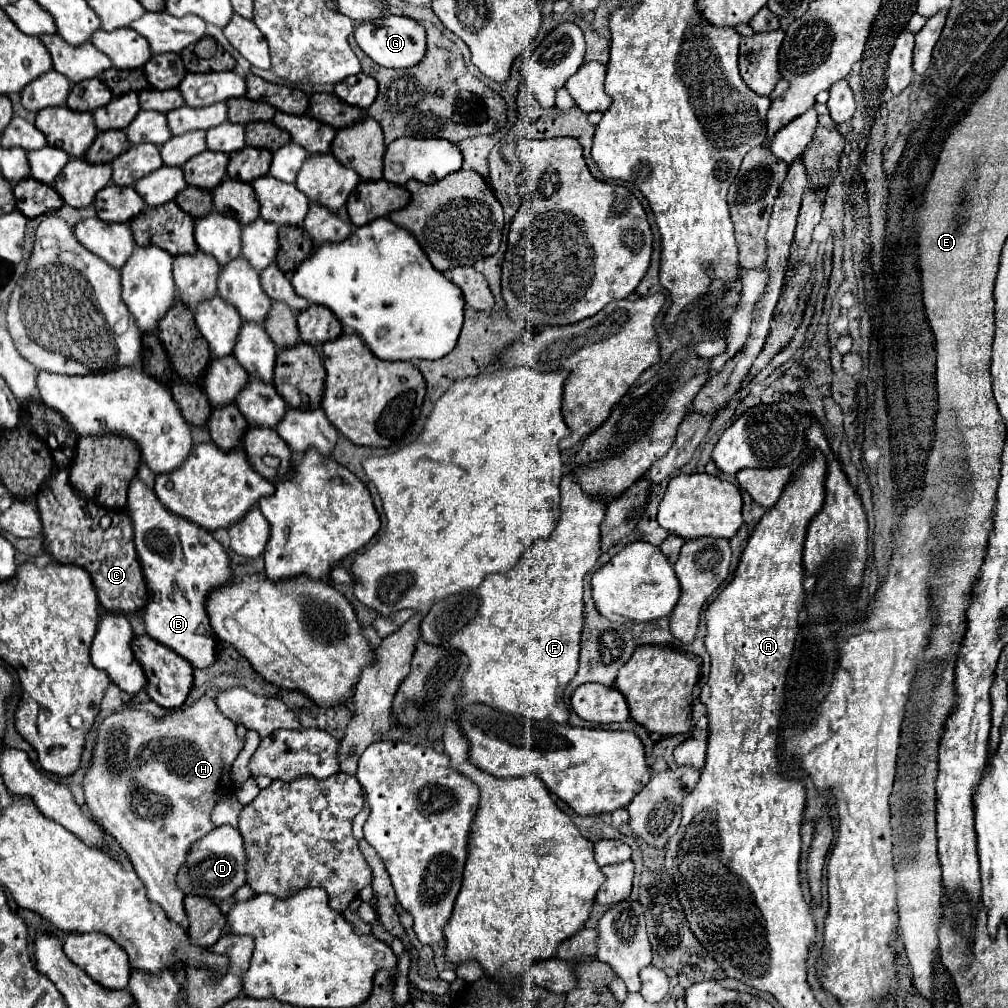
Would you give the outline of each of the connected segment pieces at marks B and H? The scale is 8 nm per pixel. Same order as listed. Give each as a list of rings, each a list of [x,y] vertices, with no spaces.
[[[135,477],[129,485],[129,495],[127,495],[127,513],[133,521],[133,531],[135,531],[135,549],[137,557],[141,561],[143,577],[147,583],[147,605],[141,609],[141,617],[145,621],[147,635],[161,645],[173,649],[181,657],[185,657],[193,667],[205,669],[215,663],[217,651],[219,651],[219,641],[209,625],[209,617],[205,611],[205,599],[211,589],[217,589],[219,585],[231,581],[231,567],[229,567],[229,557],[219,541],[213,539],[209,531],[203,527],[171,513],[169,509],[163,507],[163,503],[157,499],[155,491],[149,489],[139,477]]]
[[[203,695],[189,707],[169,709],[165,717],[155,717],[149,711],[121,709],[105,717],[97,729],[97,741],[87,767],[83,789],[85,805],[91,815],[113,835],[123,851],[129,855],[135,873],[147,887],[147,897],[161,905],[167,917],[187,929],[189,921],[185,915],[183,899],[185,893],[177,887],[177,873],[187,861],[191,847],[215,829],[211,821],[211,811],[217,801],[235,791],[231,765],[243,749],[243,739],[235,733],[235,723],[231,723],[217,707],[215,699]]]

